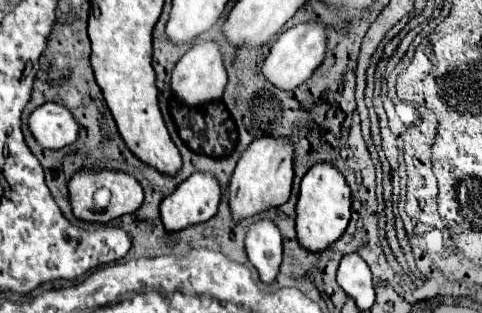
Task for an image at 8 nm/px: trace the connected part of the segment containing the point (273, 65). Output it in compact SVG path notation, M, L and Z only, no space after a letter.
M302 22L278 36L278 40L272 44L268 58L264 60L262 72L264 76L276 84L276 88L292 90L300 84L304 84L314 70L324 62L326 54L326 24L324 22Z

